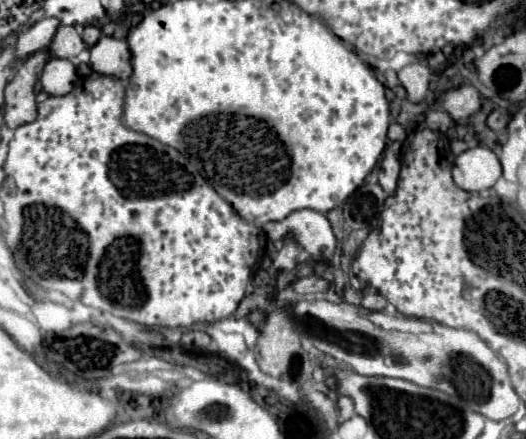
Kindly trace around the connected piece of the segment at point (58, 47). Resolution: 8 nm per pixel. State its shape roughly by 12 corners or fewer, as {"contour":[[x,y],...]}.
{"contour":[[59,25],[51,55],[75,59],[85,49],[73,25]]}

